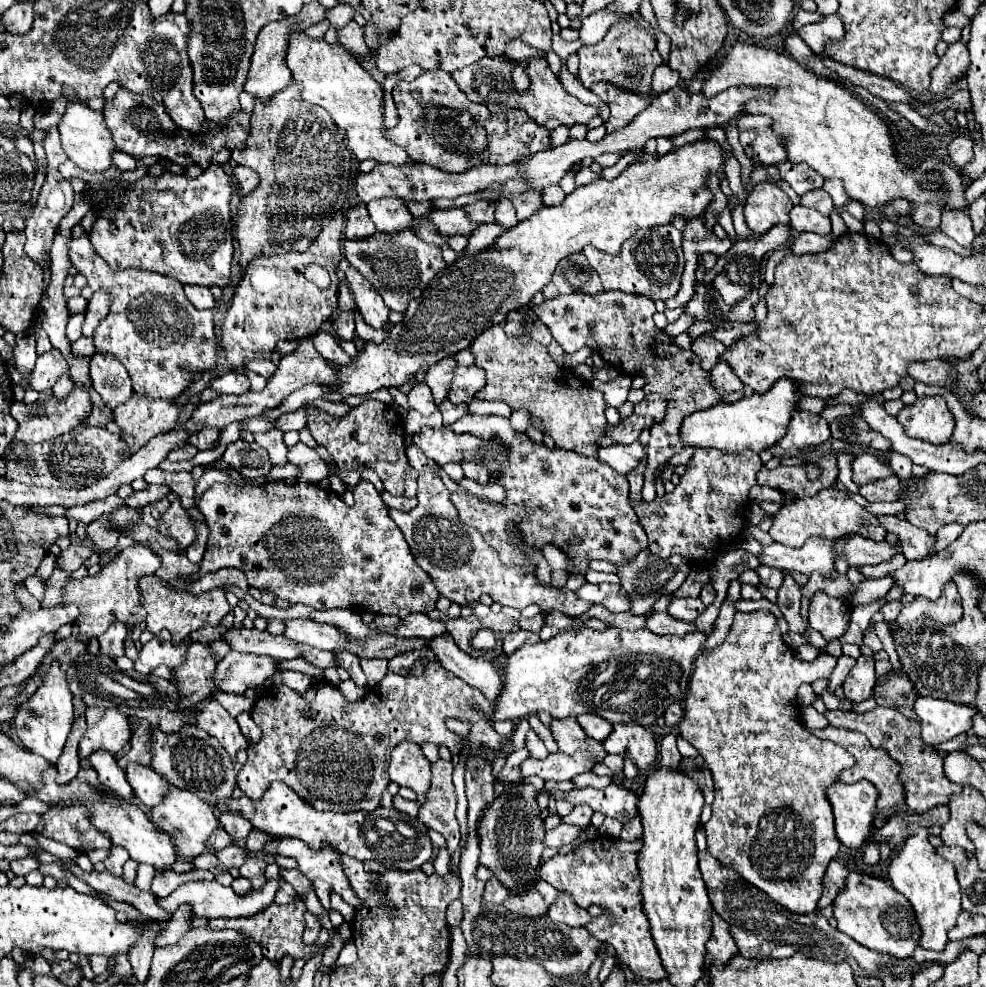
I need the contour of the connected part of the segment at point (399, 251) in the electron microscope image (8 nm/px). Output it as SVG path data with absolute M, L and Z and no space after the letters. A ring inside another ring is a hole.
M411 230L399 232L399 236L383 236L381 232L375 232L367 240L345 240L343 246L345 260L373 284L393 312L405 312L407 304L415 300L415 296L421 296L433 276L447 266L441 248L419 240Z

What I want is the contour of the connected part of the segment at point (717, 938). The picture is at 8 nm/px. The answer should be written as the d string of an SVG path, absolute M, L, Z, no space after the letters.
M713 912L713 934L707 942L707 956L705 956L705 968L709 968L715 960L721 960L723 964L737 954L737 944L731 936L729 924Z

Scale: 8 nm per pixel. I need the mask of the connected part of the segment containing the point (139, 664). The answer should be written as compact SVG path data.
M167 632L153 636L139 650L139 656L135 660L135 670L139 674L151 674L161 664L165 664L169 668L177 668L179 664L183 664L183 658L187 654L187 646L189 646L187 642L173 644L171 636Z

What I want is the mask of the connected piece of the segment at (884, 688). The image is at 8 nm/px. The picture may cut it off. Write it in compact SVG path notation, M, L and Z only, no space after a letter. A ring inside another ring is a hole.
M891 670L885 676L877 676L873 698L877 700L877 706L899 710L899 708L913 708L917 692L905 672L897 674L895 670Z

